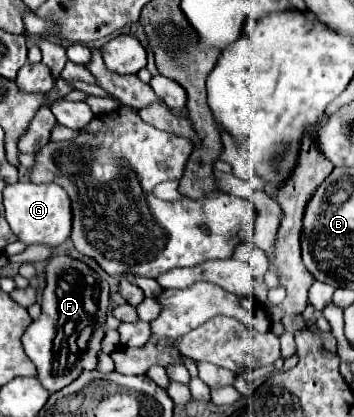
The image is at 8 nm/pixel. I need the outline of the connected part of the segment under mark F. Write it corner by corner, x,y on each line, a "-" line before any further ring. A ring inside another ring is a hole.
57,254
49,260
49,264
45,268
45,280
47,280
47,284
41,294
41,316
29,324
21,342
23,342
25,354
37,366
39,382
43,384
45,390
49,390
53,394
53,392
65,388
67,384
71,384
73,380
77,380
77,376
81,372
97,368
97,354
101,350
101,340
105,336
105,320
109,314
111,300
109,300
107,280
103,280
87,264
83,264
71,256
65,256
65,254

